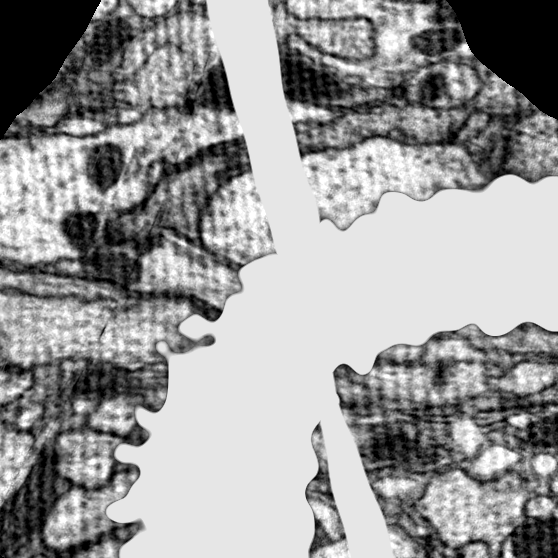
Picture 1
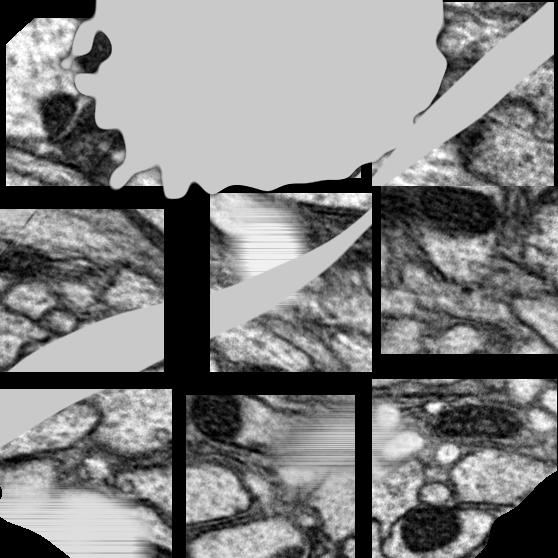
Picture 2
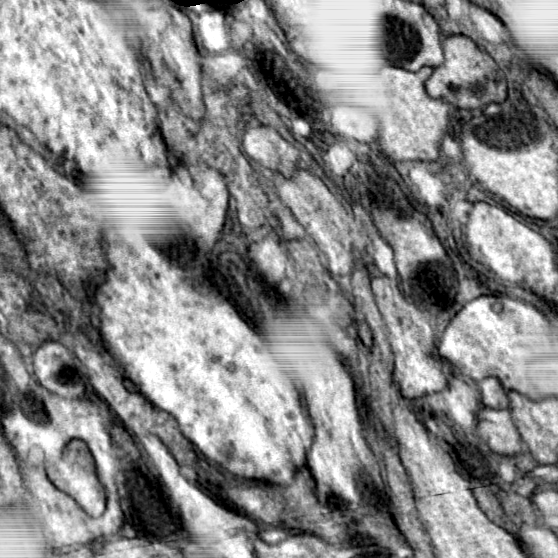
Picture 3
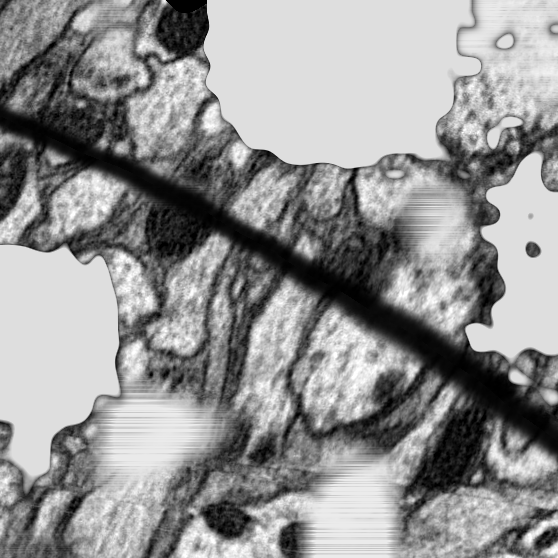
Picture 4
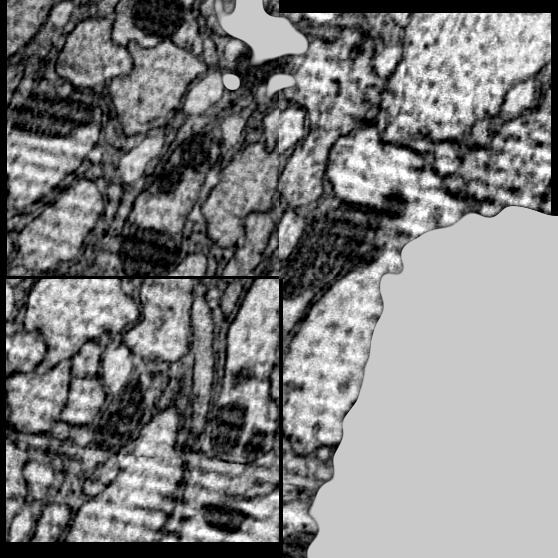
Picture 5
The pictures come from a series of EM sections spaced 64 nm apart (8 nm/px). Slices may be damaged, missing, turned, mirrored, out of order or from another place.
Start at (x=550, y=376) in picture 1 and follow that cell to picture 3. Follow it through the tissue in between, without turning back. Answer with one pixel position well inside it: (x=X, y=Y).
(x=266, y=146)

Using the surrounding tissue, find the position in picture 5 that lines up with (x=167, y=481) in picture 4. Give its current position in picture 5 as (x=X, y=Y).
(x=163, y=485)

